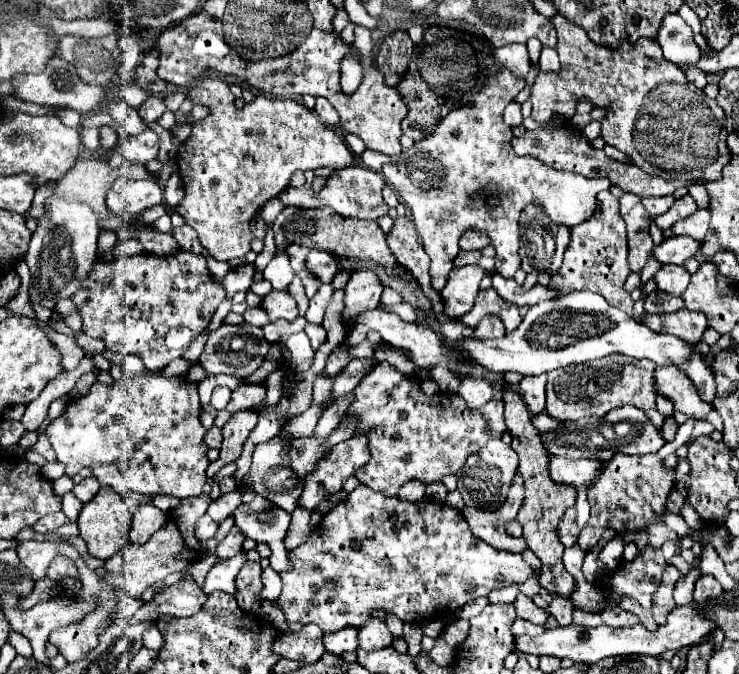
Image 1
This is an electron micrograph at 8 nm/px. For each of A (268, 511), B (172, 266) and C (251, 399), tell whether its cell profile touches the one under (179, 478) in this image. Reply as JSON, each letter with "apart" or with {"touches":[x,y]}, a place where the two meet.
{"A":"apart","B":{"touches":[153,371]},"C":"apart"}

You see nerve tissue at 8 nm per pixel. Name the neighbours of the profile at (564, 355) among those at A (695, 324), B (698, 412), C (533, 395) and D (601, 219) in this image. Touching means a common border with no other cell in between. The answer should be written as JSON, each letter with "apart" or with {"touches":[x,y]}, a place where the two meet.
{"A":{"touches":[679,337]},"B":{"touches":[686,376]},"C":{"touches":[534,375]},"D":{"touches":[601,295]}}

